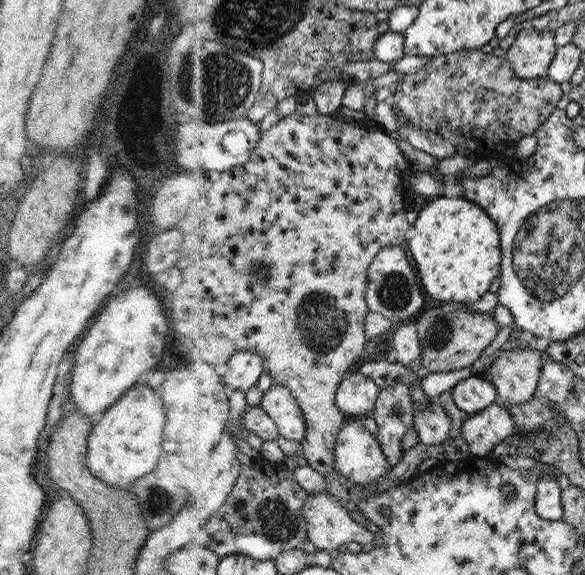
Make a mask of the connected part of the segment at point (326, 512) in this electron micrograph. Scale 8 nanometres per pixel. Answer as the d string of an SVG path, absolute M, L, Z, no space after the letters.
M327 490L322 494L309 497L303 512L309 523L309 539L317 546L318 550L338 554L344 551L348 543L357 541L363 545L371 542L371 526L354 521L350 514L351 509L351 504L342 505L340 499L332 496Z

